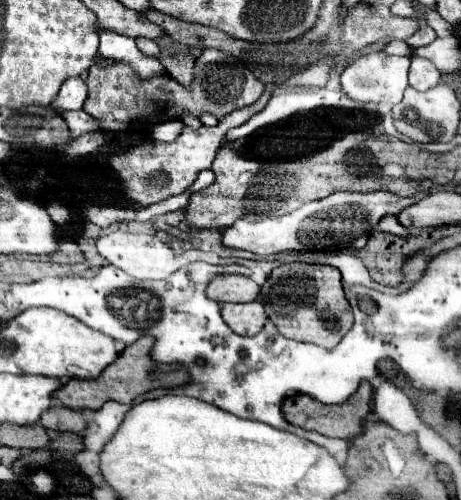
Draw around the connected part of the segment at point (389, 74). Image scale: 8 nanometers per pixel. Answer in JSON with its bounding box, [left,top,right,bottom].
[340,52,410,104]

